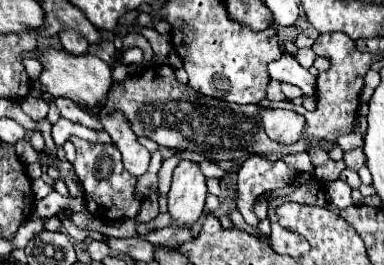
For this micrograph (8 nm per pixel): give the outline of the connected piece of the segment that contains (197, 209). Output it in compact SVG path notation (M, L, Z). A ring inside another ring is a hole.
M189 160L179 162L179 166L173 170L173 182L171 182L171 190L167 194L167 214L171 216L171 226L173 228L193 226L199 220L199 216L203 214L205 196L207 196L207 186L205 186L205 176L201 174L199 166Z

